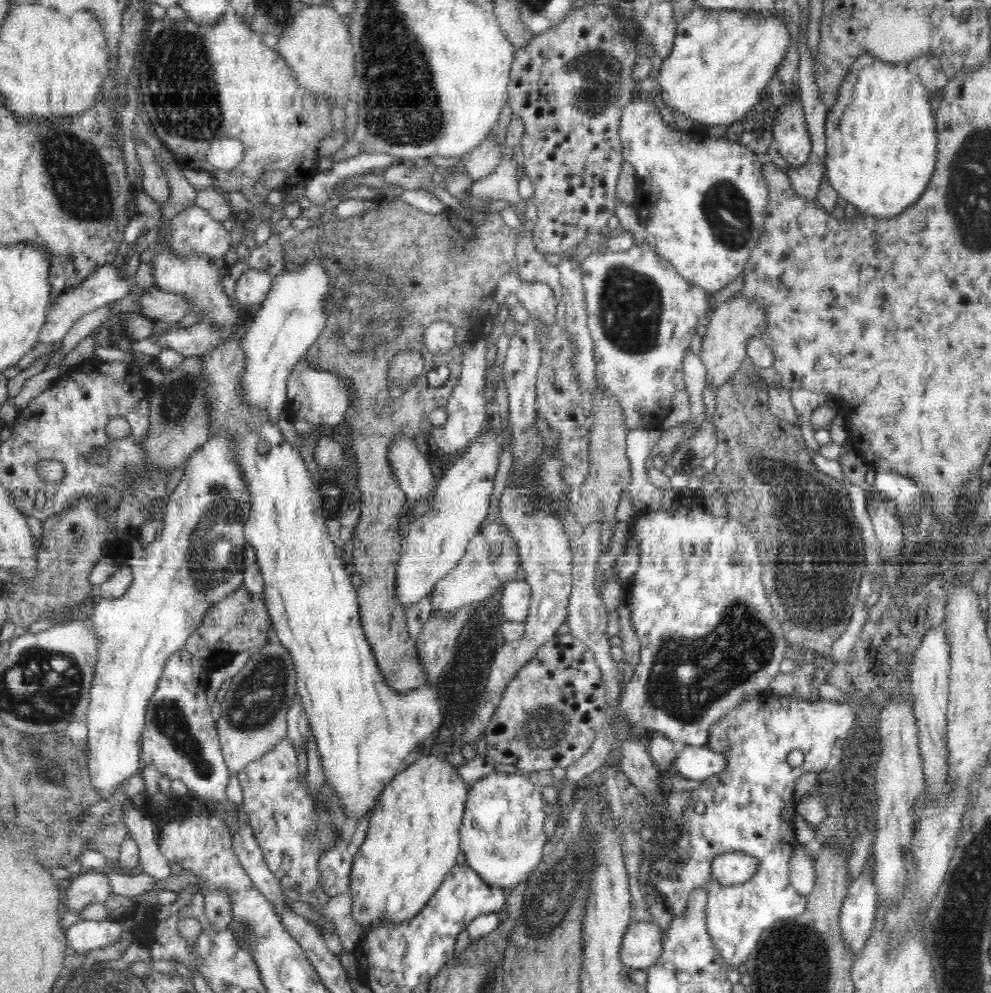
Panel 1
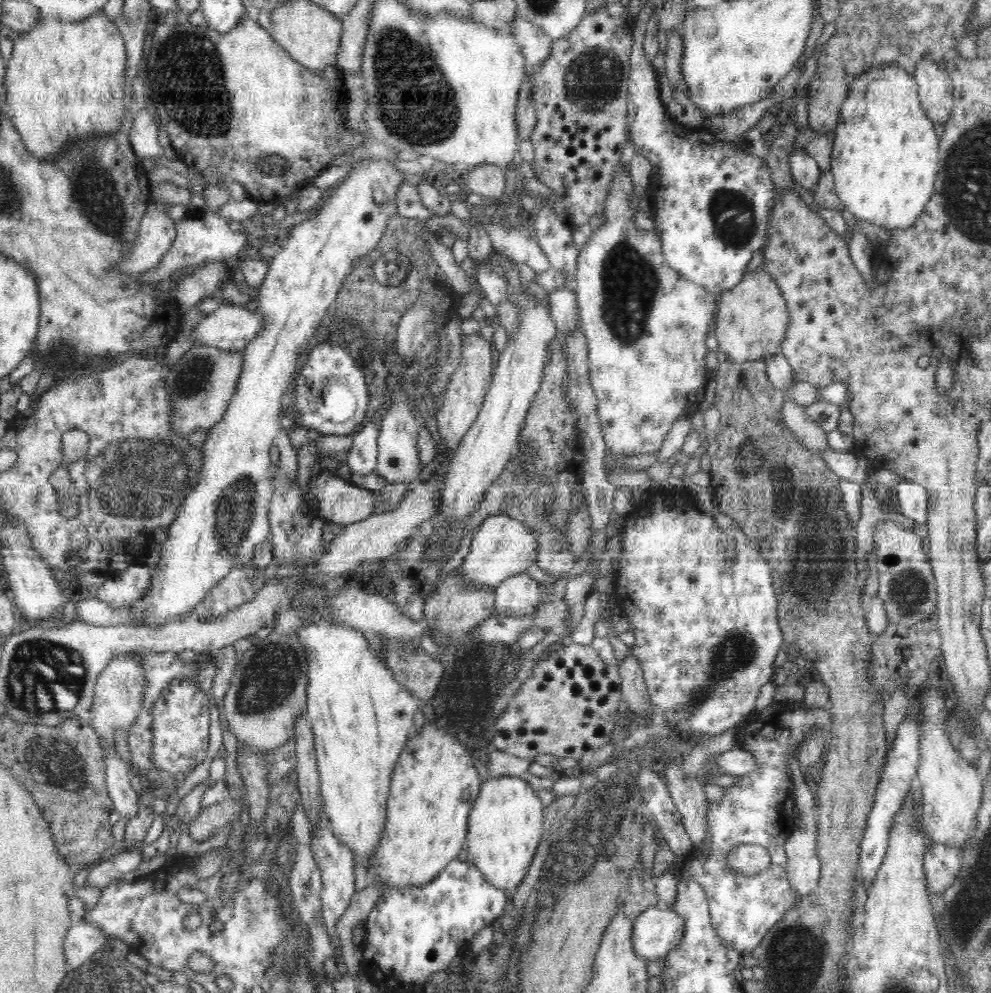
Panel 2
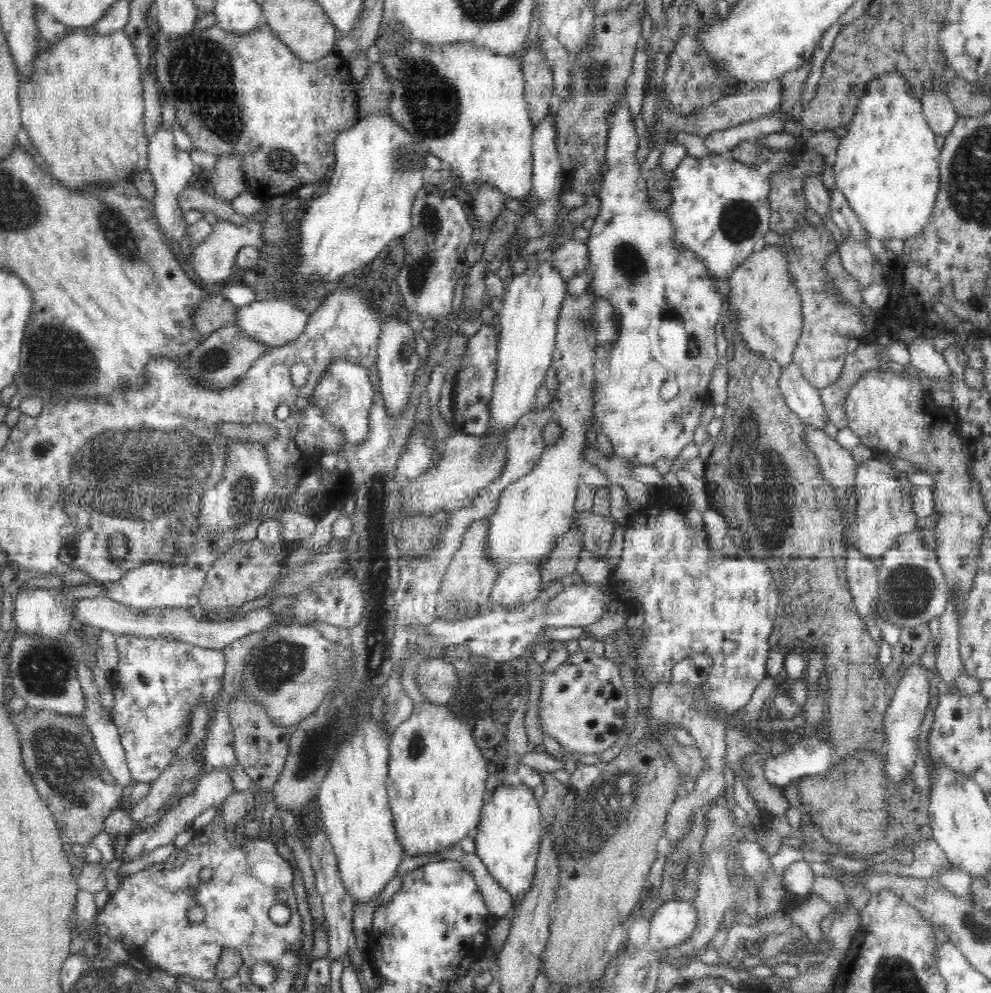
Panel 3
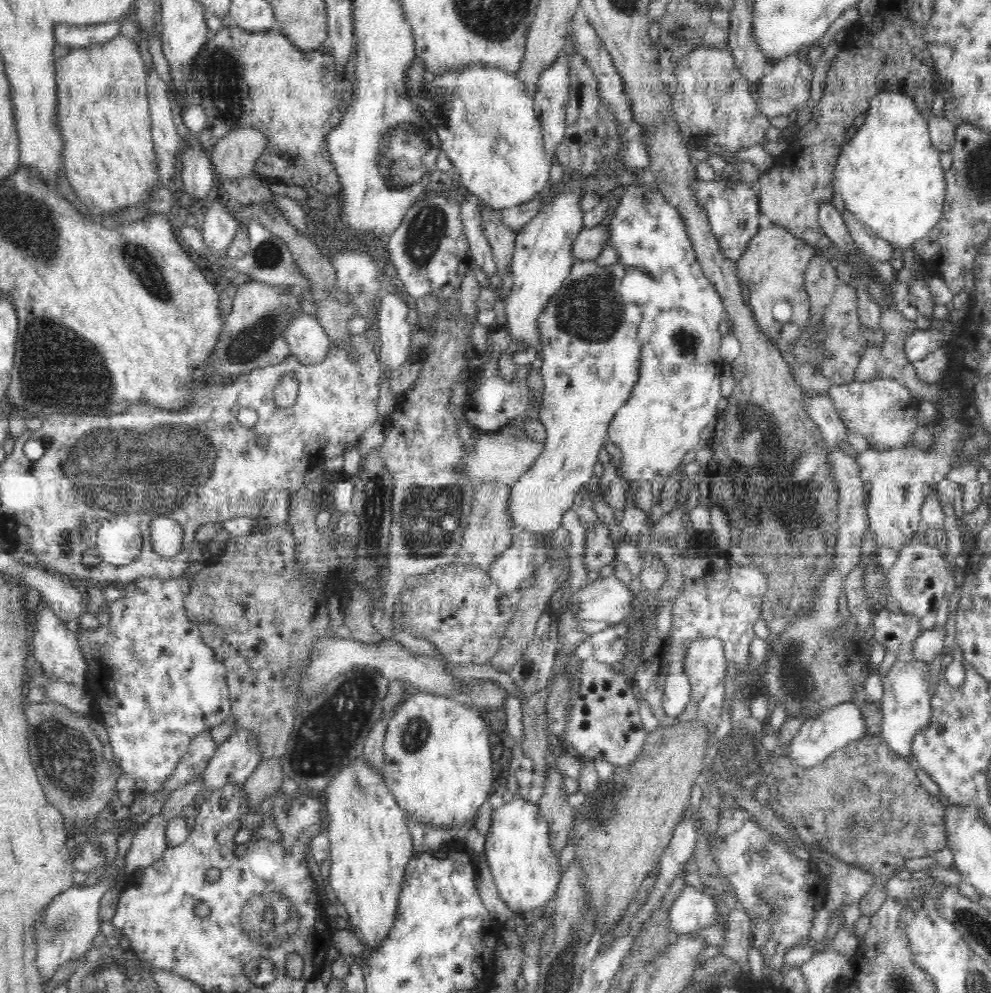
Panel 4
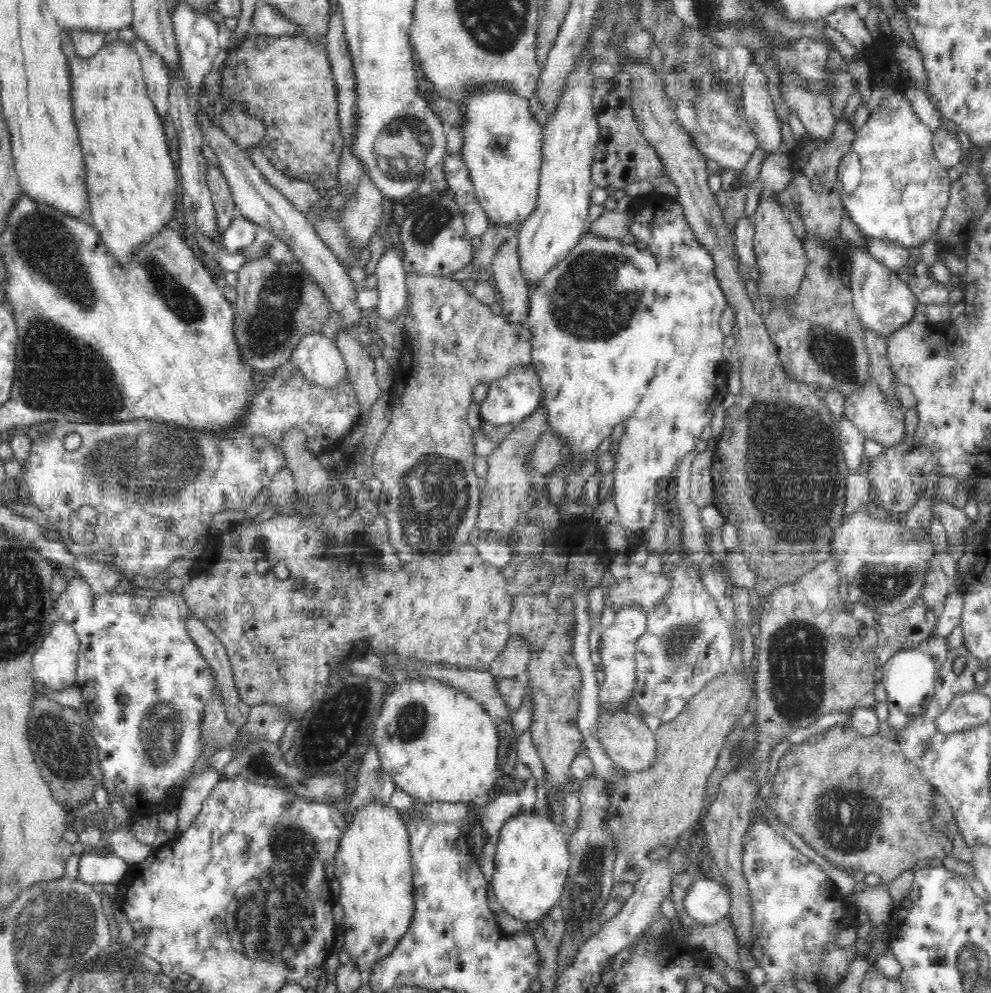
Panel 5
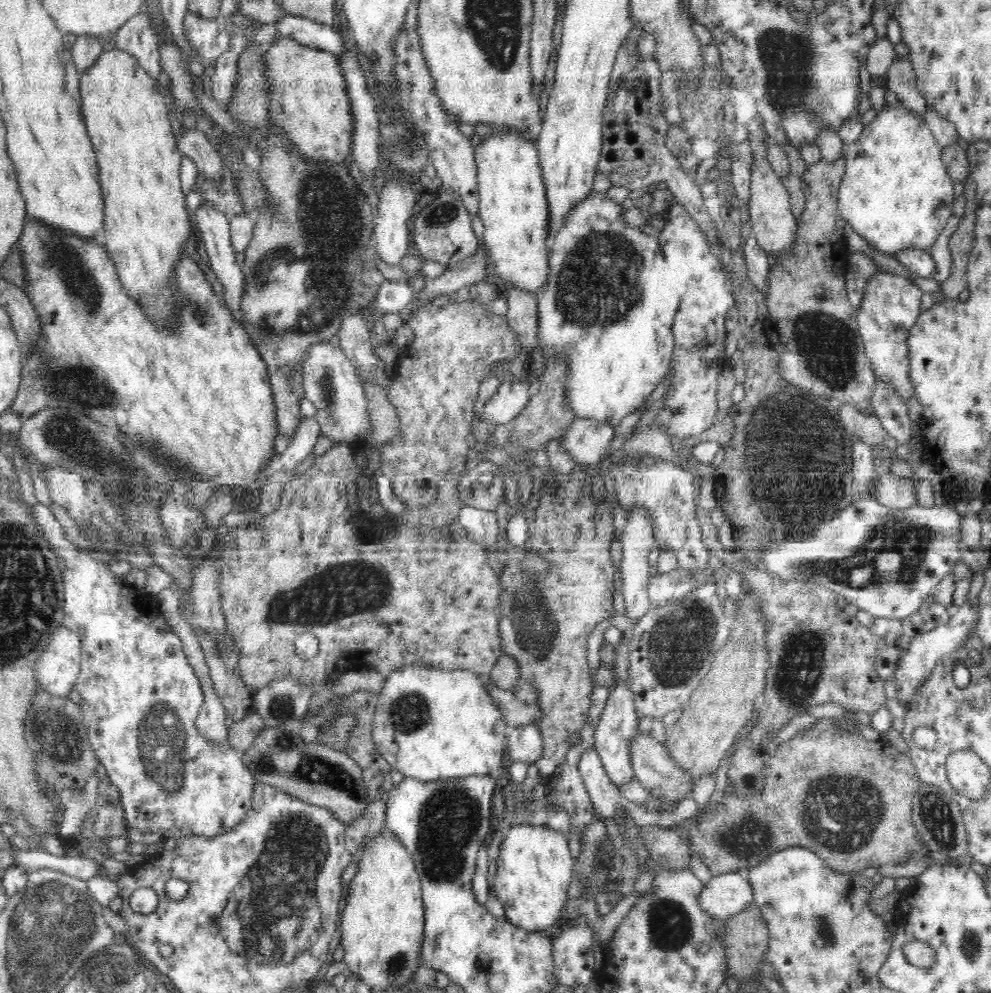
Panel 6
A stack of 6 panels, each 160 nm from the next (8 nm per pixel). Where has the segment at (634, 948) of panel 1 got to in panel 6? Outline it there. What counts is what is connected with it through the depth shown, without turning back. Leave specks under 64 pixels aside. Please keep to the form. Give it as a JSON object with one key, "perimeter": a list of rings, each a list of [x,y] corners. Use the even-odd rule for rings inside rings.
{"perimeter":[[[732,871],[713,876],[698,897],[700,908],[720,922],[744,910],[753,902],[753,890],[746,875],[747,872]]]}

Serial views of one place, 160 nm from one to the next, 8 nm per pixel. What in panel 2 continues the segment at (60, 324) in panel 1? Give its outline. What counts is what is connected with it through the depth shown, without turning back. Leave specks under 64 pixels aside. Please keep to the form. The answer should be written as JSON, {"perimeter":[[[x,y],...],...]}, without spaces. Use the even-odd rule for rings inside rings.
{"perimeter":[[[151,201],[148,204],[147,210],[144,216],[142,217],[141,225],[139,226],[138,229],[138,236],[136,236],[136,238],[133,240],[133,245],[131,247],[128,247],[127,257],[119,264],[119,267],[117,268],[119,272],[123,272],[123,274],[127,274],[128,276],[136,276],[136,274],[143,273],[144,271],[147,271],[149,268],[155,267],[159,263],[159,260],[167,253],[167,250],[171,248],[174,239],[176,238],[176,231],[175,231],[175,222],[172,221],[172,219],[170,219],[170,217],[168,217],[168,215],[166,215],[163,211],[163,209],[167,208],[168,205],[172,204],[167,204],[167,202],[153,202],[153,201]]]}

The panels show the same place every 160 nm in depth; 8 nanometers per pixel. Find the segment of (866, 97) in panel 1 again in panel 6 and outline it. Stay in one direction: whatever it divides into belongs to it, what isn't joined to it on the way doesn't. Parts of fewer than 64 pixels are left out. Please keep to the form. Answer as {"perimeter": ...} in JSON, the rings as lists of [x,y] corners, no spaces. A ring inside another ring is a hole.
{"perimeter":[[[901,106],[877,112],[857,142],[845,147],[846,166],[839,188],[838,209],[870,247],[893,256],[908,249],[927,251],[934,244],[952,214],[955,199],[955,182],[942,162],[941,150],[925,120]]]}

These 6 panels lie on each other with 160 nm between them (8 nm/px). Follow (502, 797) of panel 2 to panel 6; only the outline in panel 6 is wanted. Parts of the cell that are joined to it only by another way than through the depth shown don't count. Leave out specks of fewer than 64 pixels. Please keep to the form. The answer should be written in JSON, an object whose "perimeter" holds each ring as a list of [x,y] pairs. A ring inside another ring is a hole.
{"perimeter":[[[521,824],[508,830],[499,849],[493,890],[505,910],[505,918],[514,926],[527,931],[552,931],[552,925],[560,918],[567,901],[566,893],[574,872],[574,860],[567,837],[547,825]]]}

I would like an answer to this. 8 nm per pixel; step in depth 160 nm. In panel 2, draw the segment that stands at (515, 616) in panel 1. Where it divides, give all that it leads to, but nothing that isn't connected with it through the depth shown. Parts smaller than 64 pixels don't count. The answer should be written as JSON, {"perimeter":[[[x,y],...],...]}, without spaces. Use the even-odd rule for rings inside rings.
{"perimeter":[[[526,572],[514,574],[514,576],[506,578],[505,582],[502,582],[495,591],[495,610],[504,616],[530,616],[539,603],[544,600],[544,594],[551,592],[556,599],[564,598],[567,582],[568,577],[561,577],[548,589],[548,587],[544,587],[544,584],[530,578]]]}

